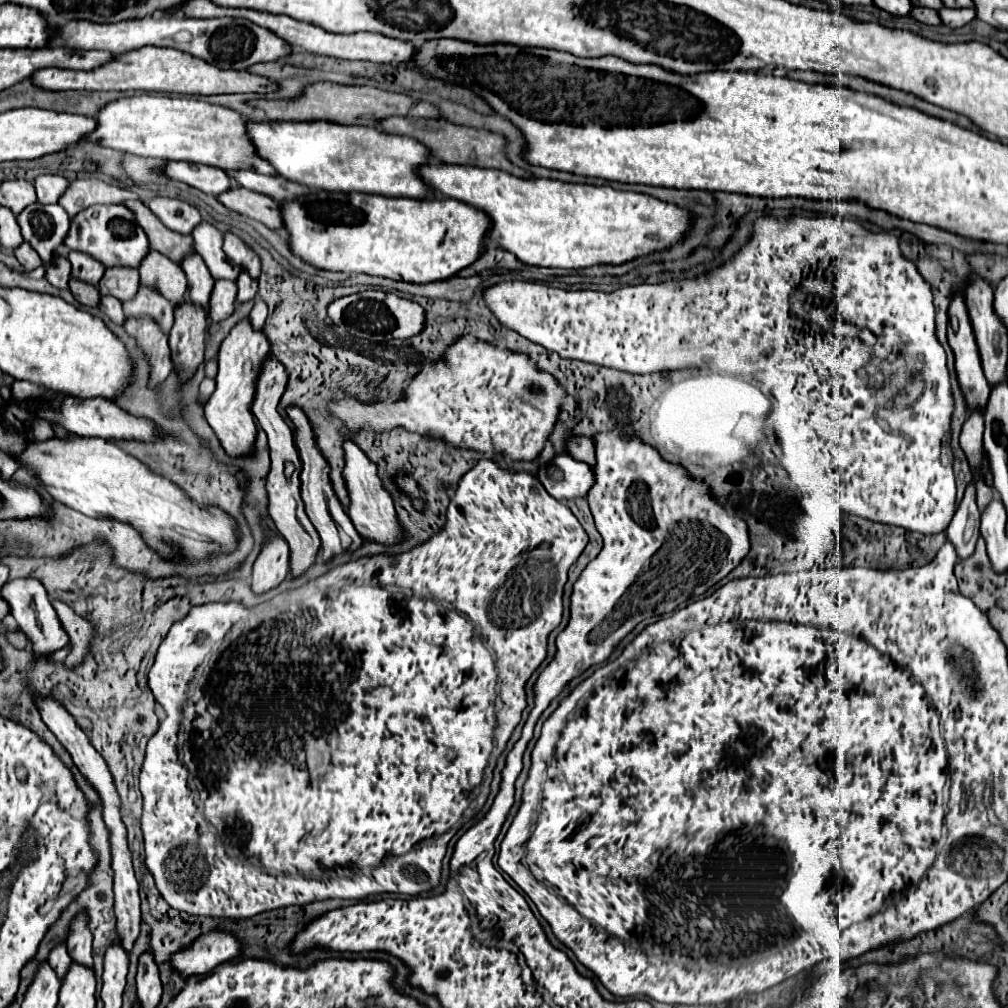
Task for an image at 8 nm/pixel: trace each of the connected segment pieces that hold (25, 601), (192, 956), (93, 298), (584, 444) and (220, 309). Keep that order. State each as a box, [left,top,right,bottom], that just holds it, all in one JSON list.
[[2,579,68,659],[172,931,240,977],[70,279,100,307],[568,437,594,467],[210,279,236,323]]

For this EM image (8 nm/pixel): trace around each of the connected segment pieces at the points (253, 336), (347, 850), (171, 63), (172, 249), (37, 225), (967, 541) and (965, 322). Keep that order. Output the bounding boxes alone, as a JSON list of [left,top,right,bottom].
[[204,319,268,457],[140,459,588,919],[30,47,276,95],[126,201,194,263],[18,203,70,265],[946,483,980,561],[948,293,990,407]]

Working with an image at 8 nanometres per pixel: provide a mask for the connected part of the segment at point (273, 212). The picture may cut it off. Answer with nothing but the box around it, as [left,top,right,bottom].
[216,187,282,229]

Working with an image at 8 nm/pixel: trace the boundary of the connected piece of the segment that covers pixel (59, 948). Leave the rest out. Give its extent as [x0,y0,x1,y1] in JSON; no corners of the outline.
[48,943,70,979]

